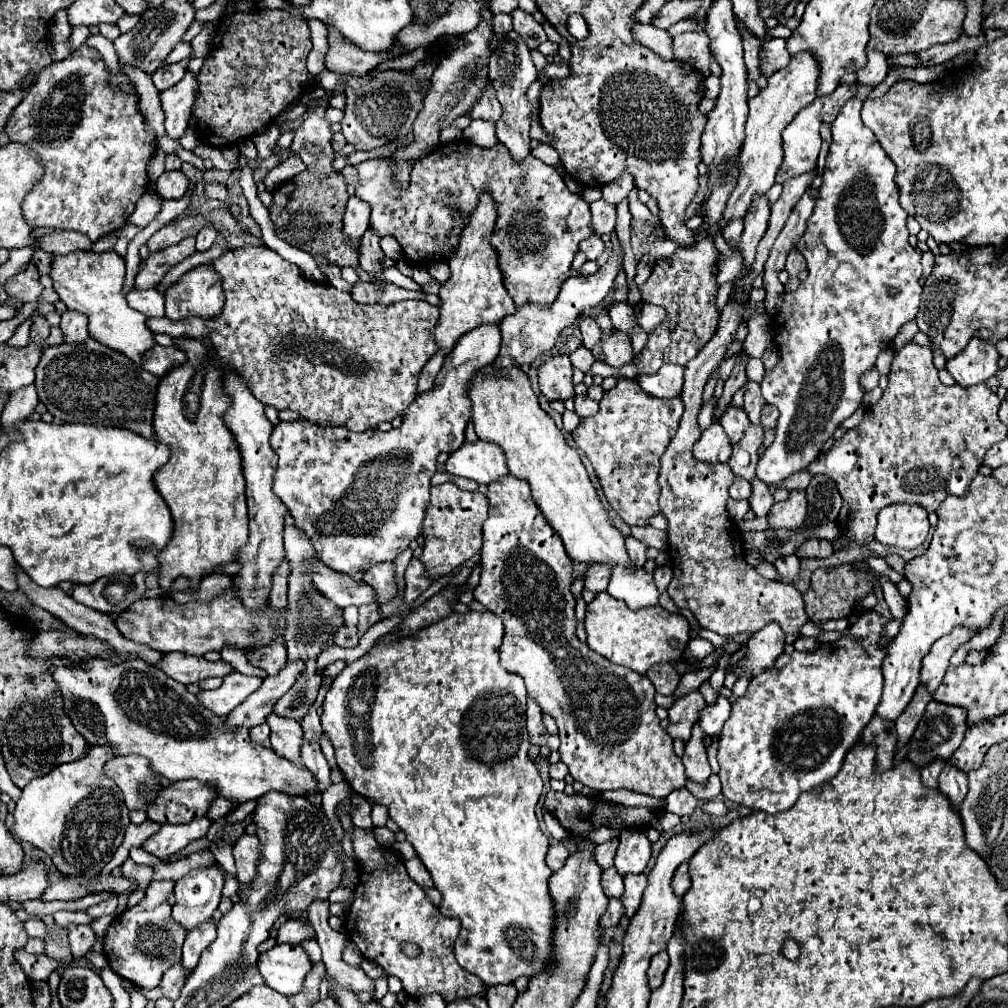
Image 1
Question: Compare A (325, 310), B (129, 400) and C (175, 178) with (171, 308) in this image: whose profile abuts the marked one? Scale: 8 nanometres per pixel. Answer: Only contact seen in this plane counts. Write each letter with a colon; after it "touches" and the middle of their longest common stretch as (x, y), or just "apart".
A: touches (200, 317)
B: apart
C: apart

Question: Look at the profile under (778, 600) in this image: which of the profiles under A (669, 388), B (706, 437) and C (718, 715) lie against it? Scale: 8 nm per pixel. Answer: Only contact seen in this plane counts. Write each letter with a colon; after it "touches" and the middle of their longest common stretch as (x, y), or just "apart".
A: touches (683, 381)
B: touches (703, 460)
C: apart

